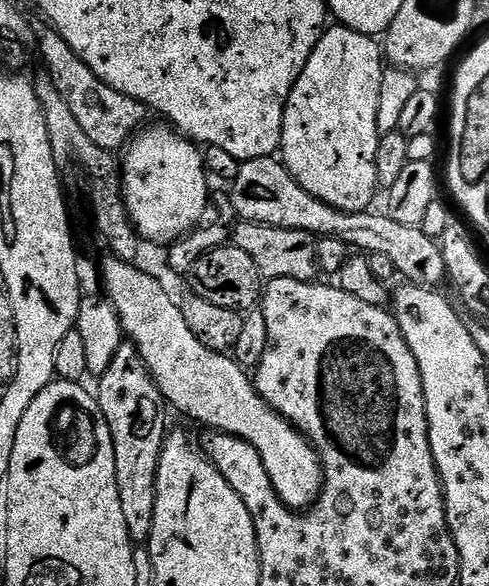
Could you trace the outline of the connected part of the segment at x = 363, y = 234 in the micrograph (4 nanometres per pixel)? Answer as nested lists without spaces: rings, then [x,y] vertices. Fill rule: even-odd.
[[[257,157],[242,162],[239,174],[231,183],[230,195],[235,215],[245,222],[307,231],[317,237],[339,238],[355,251],[388,256],[392,264],[396,264],[399,275],[417,286],[438,288],[441,282],[447,281],[441,245],[426,236],[421,226],[400,224],[392,220],[389,213],[374,214],[373,209],[352,213],[334,209],[302,189],[277,157]]]

